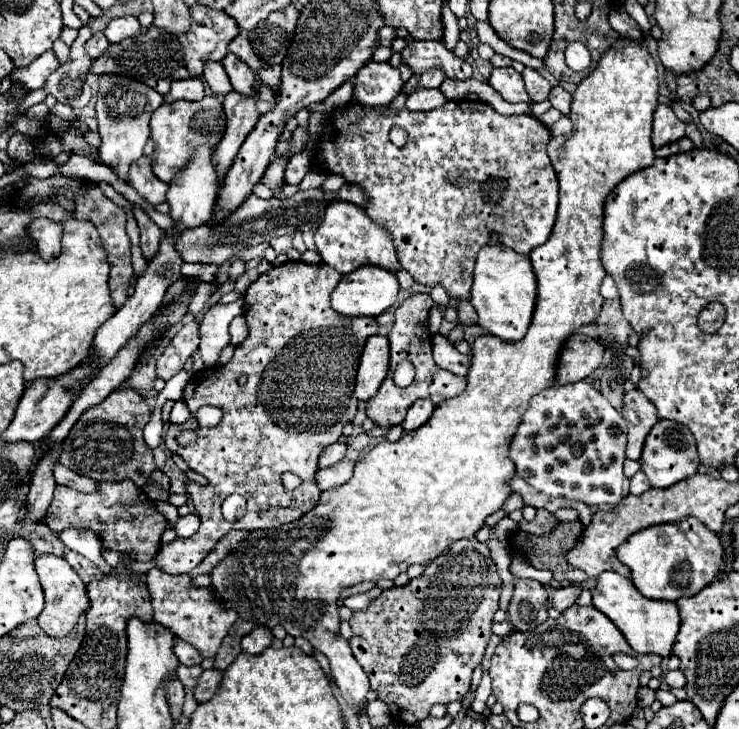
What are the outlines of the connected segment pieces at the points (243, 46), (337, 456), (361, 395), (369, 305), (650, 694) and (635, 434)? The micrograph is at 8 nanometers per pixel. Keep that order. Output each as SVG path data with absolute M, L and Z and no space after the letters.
M240 32L240 34L230 42L228 50L230 50L234 56L238 56L240 60L244 60L244 64L248 64L248 68L252 68L254 72L258 72L258 70L262 68L260 58L254 54L254 50L252 50L248 38L246 38L246 32Z
M334 442L332 446L324 448L324 452L320 454L320 468L328 468L328 466L334 466L336 462L340 462L344 458L344 452L346 452L346 444L344 442Z
M374 334L364 346L358 374L356 374L356 398L358 400L370 400L380 384L384 382L390 368L390 344L386 336Z
M360 266L350 274L344 274L332 292L332 308L344 316L378 316L388 310L398 296L400 284L392 272L380 266Z
M642 686L640 692L638 692L638 706L640 708L648 708L654 700L656 700L656 690L652 690L648 686Z
M630 390L624 394L624 410L622 410L624 420L628 422L628 448L626 448L626 458L630 460L640 460L644 440L652 426L658 422L656 416L656 406L650 404L650 400L638 390Z

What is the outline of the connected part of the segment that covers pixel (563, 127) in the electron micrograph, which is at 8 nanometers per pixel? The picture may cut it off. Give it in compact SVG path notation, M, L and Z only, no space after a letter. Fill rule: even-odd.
M562 116L552 128L550 128L550 132L554 134L554 136L560 136L560 134L570 134L572 132L572 122L570 122L570 118L568 116Z

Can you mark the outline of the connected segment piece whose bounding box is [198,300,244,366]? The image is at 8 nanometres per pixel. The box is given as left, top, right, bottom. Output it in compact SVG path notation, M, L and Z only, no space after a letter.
M236 300L232 304L212 304L200 324L200 344L198 352L206 366L214 366L218 362L220 352L230 344L228 326L234 316L242 314L244 304Z

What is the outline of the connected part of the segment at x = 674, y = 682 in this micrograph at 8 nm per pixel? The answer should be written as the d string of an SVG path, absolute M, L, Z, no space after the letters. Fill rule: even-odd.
M674 670L674 672L666 672L664 674L664 680L666 680L666 684L670 686L670 688L684 688L686 686L686 678L684 678L684 674L680 672L680 670Z

